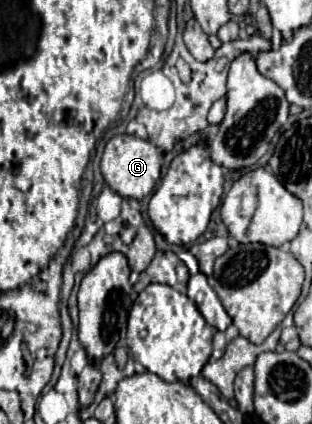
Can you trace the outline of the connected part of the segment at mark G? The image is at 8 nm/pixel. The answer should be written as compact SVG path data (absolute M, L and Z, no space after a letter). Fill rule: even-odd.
M120 134L110 138L100 162L100 170L106 184L122 198L134 198L134 200L142 200L154 190L154 184L160 178L160 166L162 166L162 156L158 154L156 146L150 140L140 140L130 134Z

